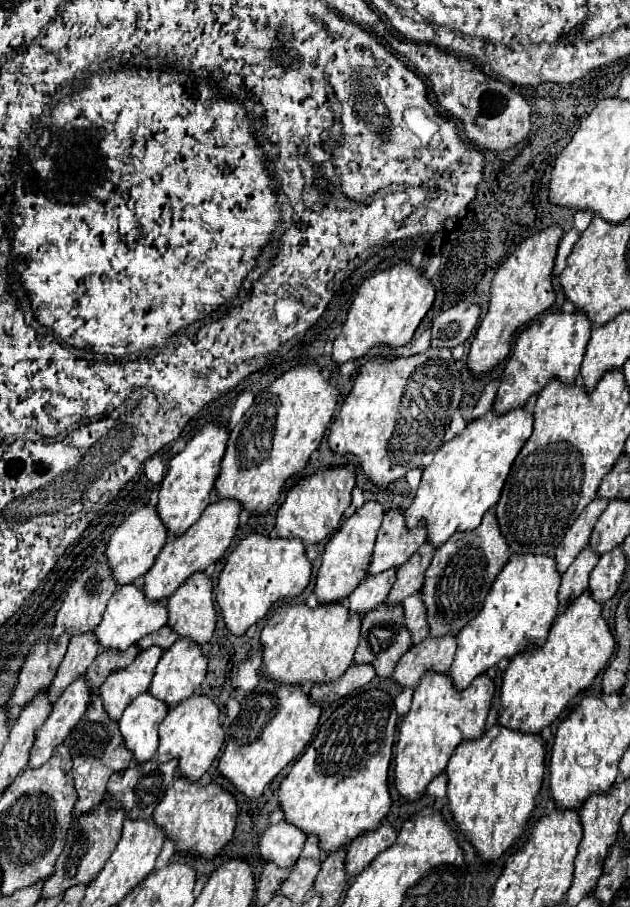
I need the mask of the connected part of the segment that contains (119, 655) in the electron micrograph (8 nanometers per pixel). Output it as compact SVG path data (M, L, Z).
M131 645L127 651L109 649L109 651L103 651L95 657L91 667L87 669L87 679L91 681L91 687L93 687L93 699L97 697L99 687L105 681L105 677L115 669L123 669L123 667L131 665L133 659L139 655L139 651L141 651L139 645Z

